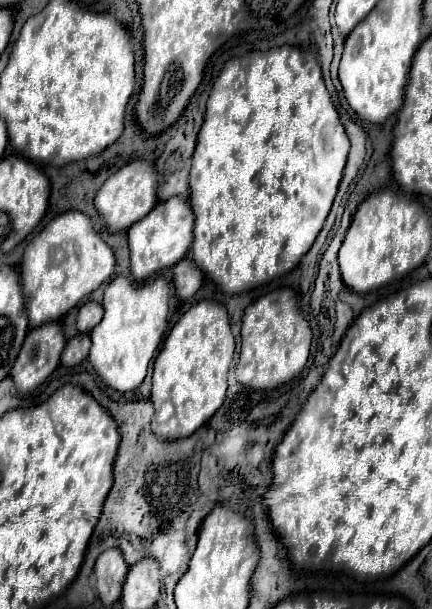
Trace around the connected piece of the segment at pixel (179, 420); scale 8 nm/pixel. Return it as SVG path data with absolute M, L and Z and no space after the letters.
M202 300L192 306L174 324L154 362L150 400L156 414L152 420L152 432L166 440L178 440L190 436L208 422L224 402L232 356L234 336L230 332L226 306L214 300Z

